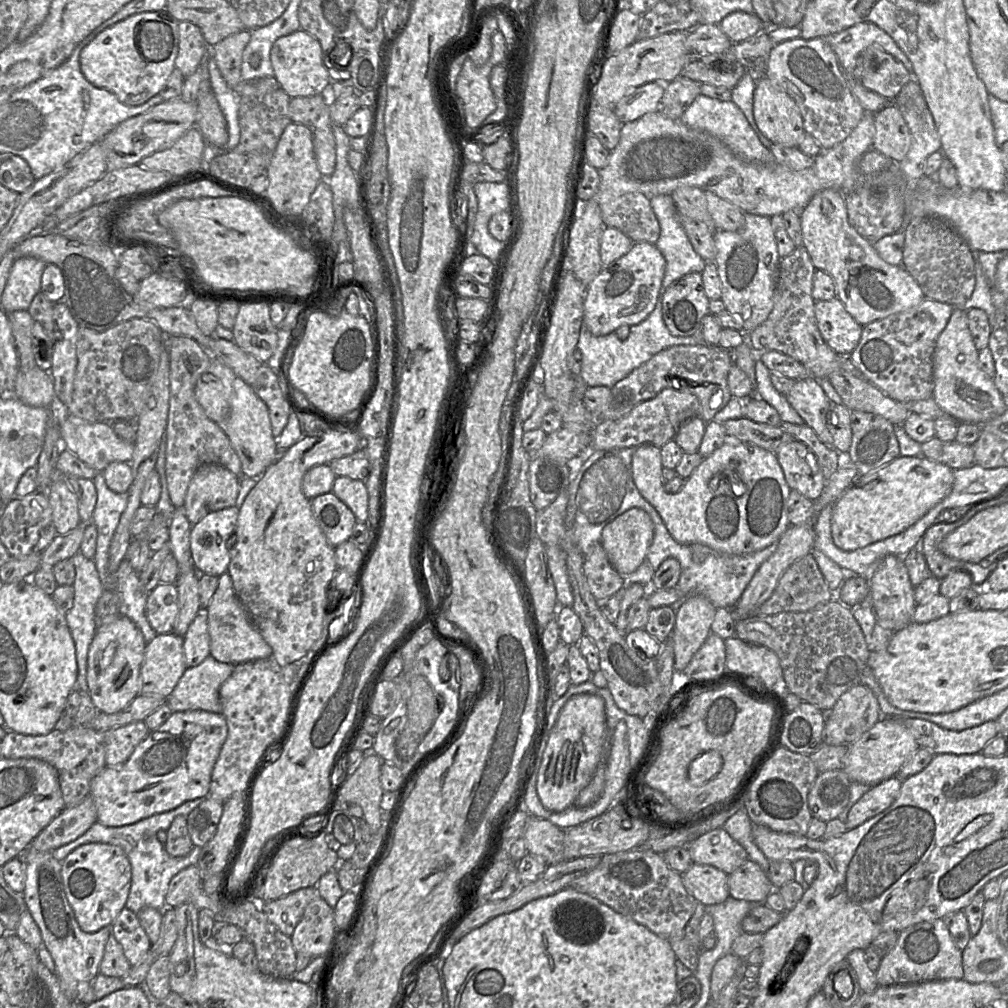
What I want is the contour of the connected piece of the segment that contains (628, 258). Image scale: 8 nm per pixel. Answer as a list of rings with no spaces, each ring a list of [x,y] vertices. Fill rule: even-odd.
[[[635,242],[628,253],[614,261],[586,287],[584,299],[583,323],[594,336],[603,336],[614,332],[622,325],[641,323],[655,308],[658,294],[666,269],[666,260],[655,244]]]

